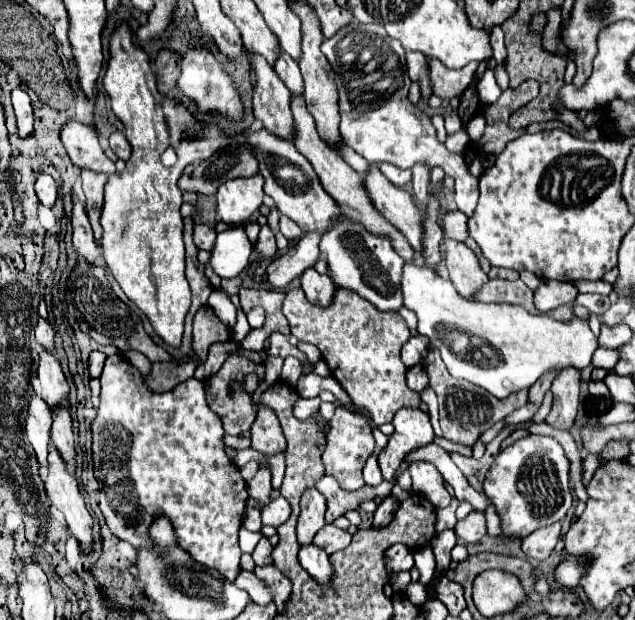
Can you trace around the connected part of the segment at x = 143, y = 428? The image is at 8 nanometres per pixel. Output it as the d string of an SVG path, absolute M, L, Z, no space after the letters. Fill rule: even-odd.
M109 355L105 359L101 381L101 403L97 417L93 419L93 471L99 481L99 509L107 527L119 539L129 541L135 549L149 547L149 521L163 513L171 519L179 545L191 553L191 557L203 567L217 569L225 579L235 581L239 573L241 549L237 543L237 531L241 517L245 515L247 491L245 481L239 475L237 465L227 459L223 451L223 427L219 417L207 407L203 383L187 379L175 389L155 395L145 383L143 375L121 355Z

